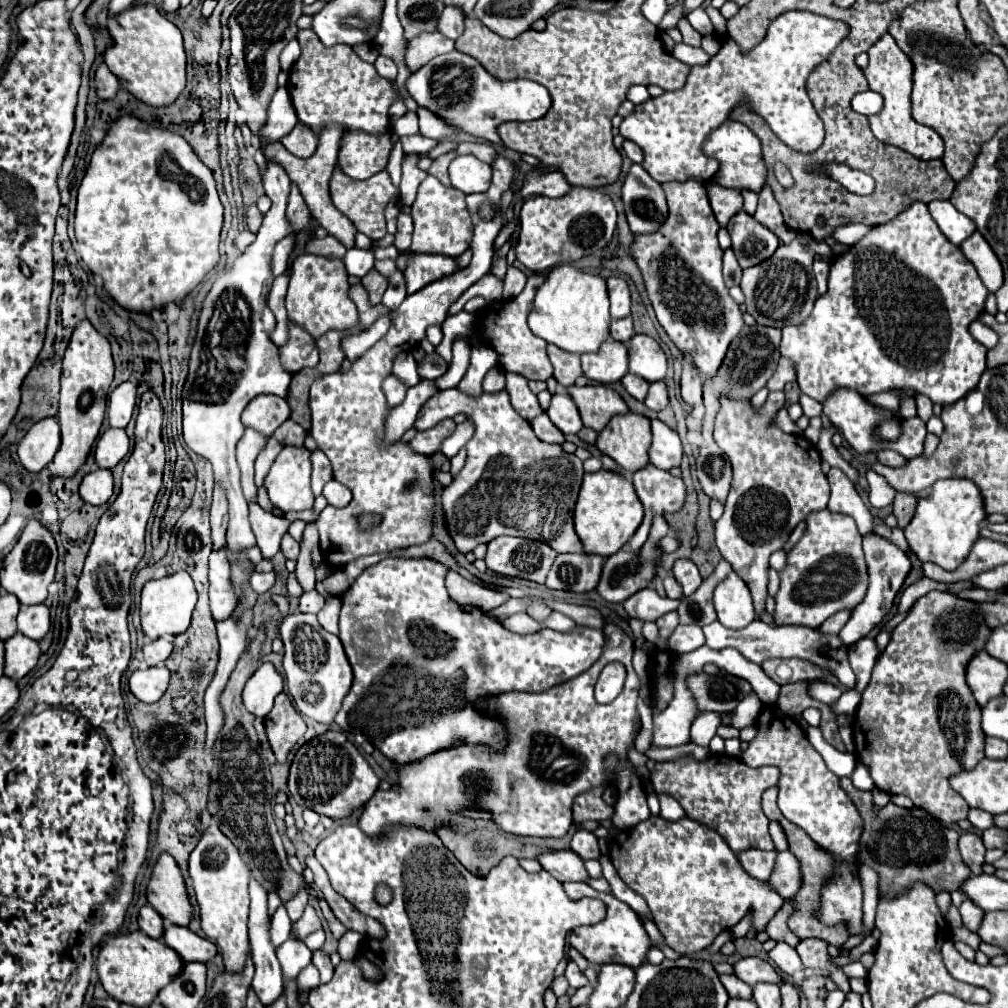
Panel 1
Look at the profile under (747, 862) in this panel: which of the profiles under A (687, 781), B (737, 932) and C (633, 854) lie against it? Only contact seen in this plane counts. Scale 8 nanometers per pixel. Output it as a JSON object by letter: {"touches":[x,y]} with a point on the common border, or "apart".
{"A":{"touches":[757,849]},"B":"apart","C":{"touches":[747,872]}}

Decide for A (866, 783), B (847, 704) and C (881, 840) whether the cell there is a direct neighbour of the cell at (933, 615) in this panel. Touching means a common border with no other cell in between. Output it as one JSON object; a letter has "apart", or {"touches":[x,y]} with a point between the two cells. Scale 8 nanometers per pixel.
{"A":{"touches":[869,771]},"B":{"touches":[859,704]},"C":{"touches":[929,814]}}

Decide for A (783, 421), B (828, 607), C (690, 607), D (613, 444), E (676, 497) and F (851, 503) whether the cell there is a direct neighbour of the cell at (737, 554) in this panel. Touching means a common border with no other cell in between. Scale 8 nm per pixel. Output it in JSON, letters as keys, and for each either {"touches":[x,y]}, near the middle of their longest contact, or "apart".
{"A":{"touches":[781,428]},"B":{"touches":[814,511]},"C":{"touches":[728,562]},"D":"apart","E":"apart","F":{"touches":[830,490]}}

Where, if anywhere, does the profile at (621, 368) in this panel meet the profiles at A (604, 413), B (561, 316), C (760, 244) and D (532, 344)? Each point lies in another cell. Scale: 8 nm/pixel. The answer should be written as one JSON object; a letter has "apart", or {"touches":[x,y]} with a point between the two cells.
{"A":{"touches":[599,383]},"B":{"touches":[598,349]},"C":"apart","D":"apart"}

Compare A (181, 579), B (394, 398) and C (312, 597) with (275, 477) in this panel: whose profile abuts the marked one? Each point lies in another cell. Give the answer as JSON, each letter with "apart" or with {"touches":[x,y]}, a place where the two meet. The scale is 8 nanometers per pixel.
{"A":"apart","B":"apart","C":"apart"}

